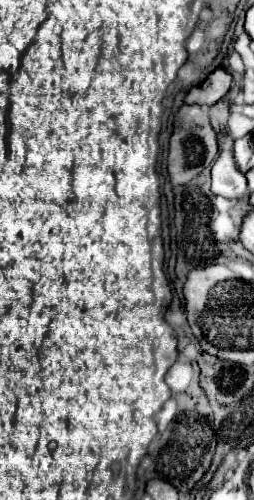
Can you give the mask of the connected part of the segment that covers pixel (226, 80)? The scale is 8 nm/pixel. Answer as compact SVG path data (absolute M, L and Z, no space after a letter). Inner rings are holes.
M217 68L215 72L211 72L205 78L205 82L201 82L199 86L193 86L187 92L185 102L187 104L199 104L199 106L213 106L229 92L231 84L233 84L231 74L227 74L223 68Z

